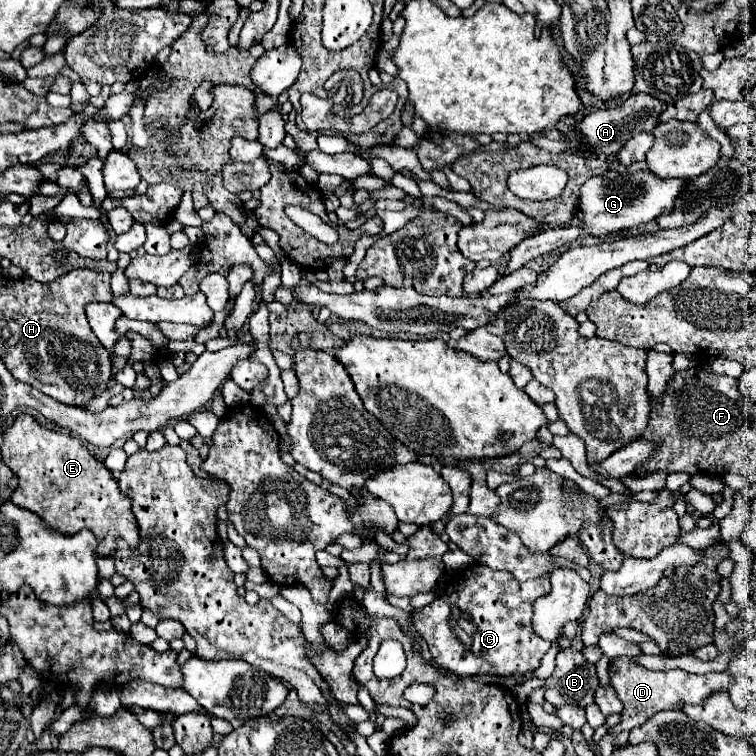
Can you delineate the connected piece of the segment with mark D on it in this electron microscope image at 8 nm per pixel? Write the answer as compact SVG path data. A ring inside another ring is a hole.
M618 657L610 661L610 685L618 693L618 699L622 699L624 711L622 721L610 729L612 735L618 735L622 729L630 731L638 727L640 723L646 723L654 713L664 709L682 709L684 705L698 705L708 695L712 695L718 689L728 689L732 683L732 677L728 671L722 673L708 673L708 675L692 675L682 669L670 669L670 671L650 671L638 663L634 663L628 657Z

